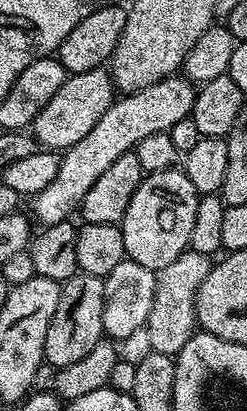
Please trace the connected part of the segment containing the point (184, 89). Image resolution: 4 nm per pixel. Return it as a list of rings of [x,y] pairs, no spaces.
[[[176,74],[166,76],[161,82],[153,82],[153,86],[145,86],[145,90],[120,95],[111,103],[109,110],[101,114],[97,126],[93,126],[93,130],[89,130],[81,142],[62,153],[53,182],[49,182],[49,186],[45,186],[45,190],[38,192],[30,201],[30,215],[35,220],[39,219],[38,223],[43,226],[71,220],[78,213],[79,205],[85,194],[89,194],[93,182],[97,182],[101,173],[111,163],[117,162],[121,154],[134,152],[141,138],[149,138],[149,134],[170,132],[173,126],[177,126],[177,122],[190,117],[196,91],[196,85],[192,81]]]

